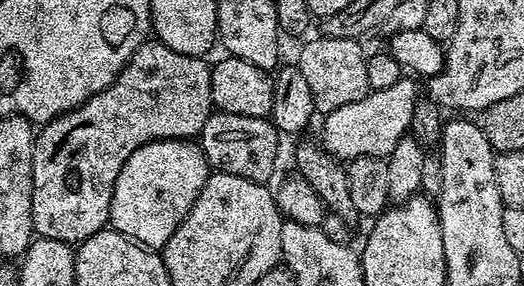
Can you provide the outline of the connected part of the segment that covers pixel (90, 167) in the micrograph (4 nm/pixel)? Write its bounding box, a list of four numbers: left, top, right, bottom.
[32,39,214,243]

